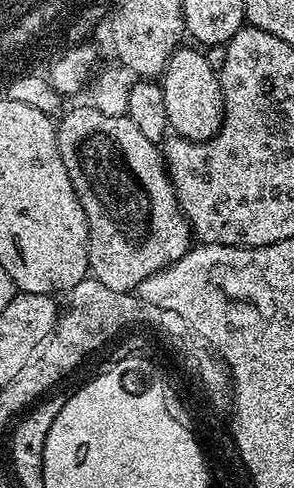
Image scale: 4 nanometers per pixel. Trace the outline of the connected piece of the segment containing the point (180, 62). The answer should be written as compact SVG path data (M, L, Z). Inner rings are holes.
M178 48L171 56L171 60L165 66L165 73L160 79L161 91L163 92L163 105L167 108L167 120L169 130L176 137L186 138L192 142L206 142L208 138L213 138L219 132L223 124L225 115L225 101L221 95L221 80L219 74L212 70L204 53L200 49L185 50Z

